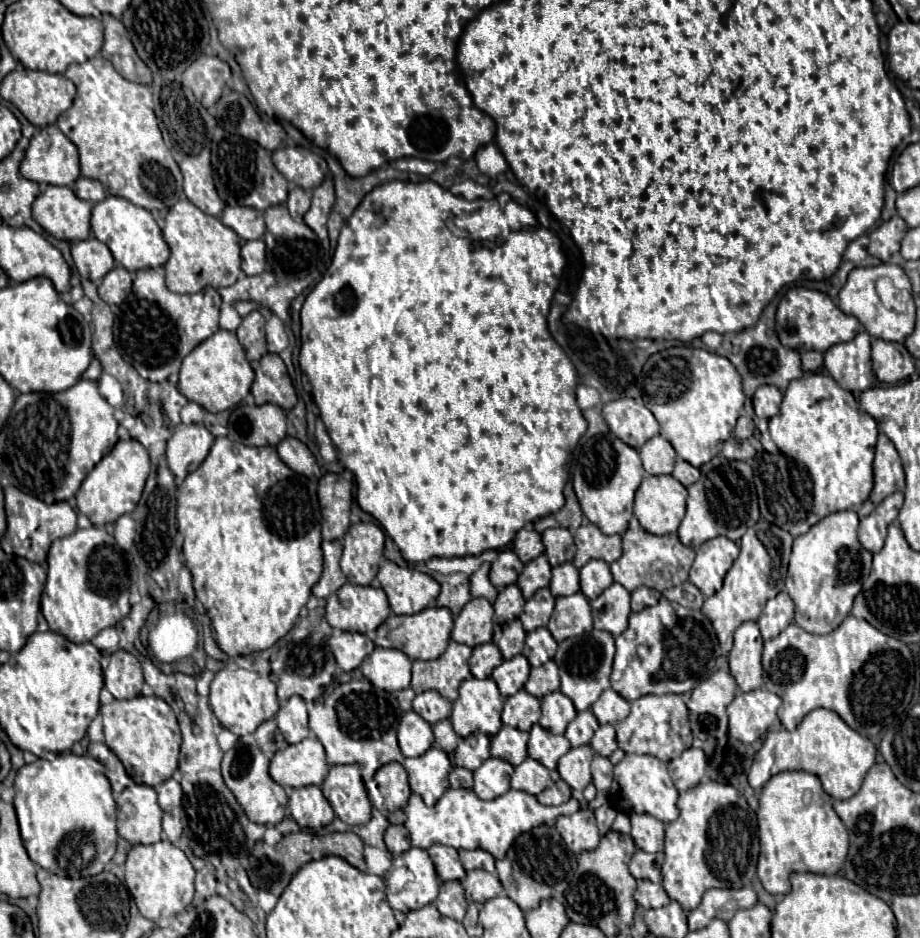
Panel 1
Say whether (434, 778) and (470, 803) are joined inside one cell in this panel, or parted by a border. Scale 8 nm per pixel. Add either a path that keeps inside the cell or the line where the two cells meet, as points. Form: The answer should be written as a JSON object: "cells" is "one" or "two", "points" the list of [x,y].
{"cells":"two","points":[[412,792],[421,795],[427,807],[433,807],[433,805],[437,803],[437,801],[443,796],[443,793],[450,786]]}

